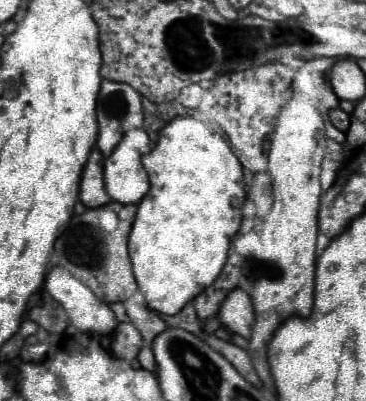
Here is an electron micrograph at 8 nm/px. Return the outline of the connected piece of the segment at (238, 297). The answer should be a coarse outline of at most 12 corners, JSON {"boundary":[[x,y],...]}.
{"boundary":[[233,289],[219,319],[233,333],[251,337],[255,323],[251,297]]}

